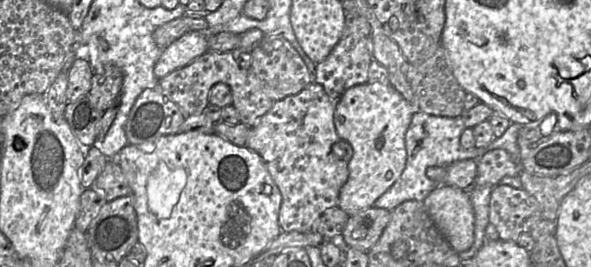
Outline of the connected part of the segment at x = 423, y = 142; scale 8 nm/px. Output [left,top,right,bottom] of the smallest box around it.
[374,112,522,212]

